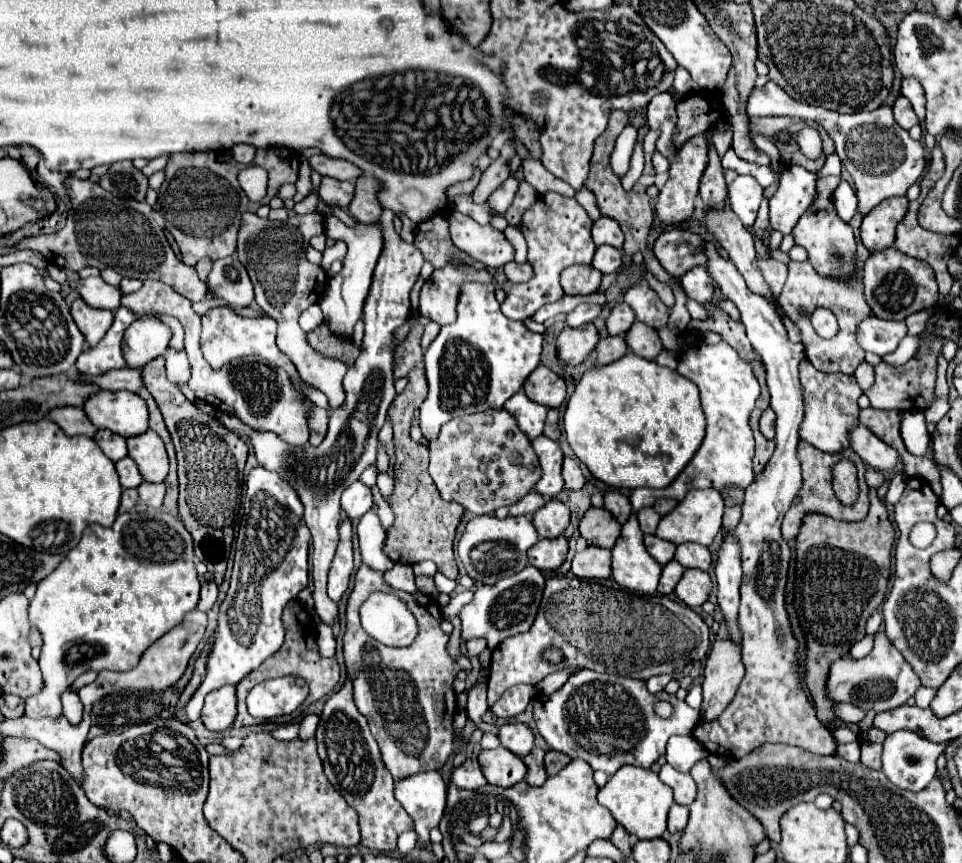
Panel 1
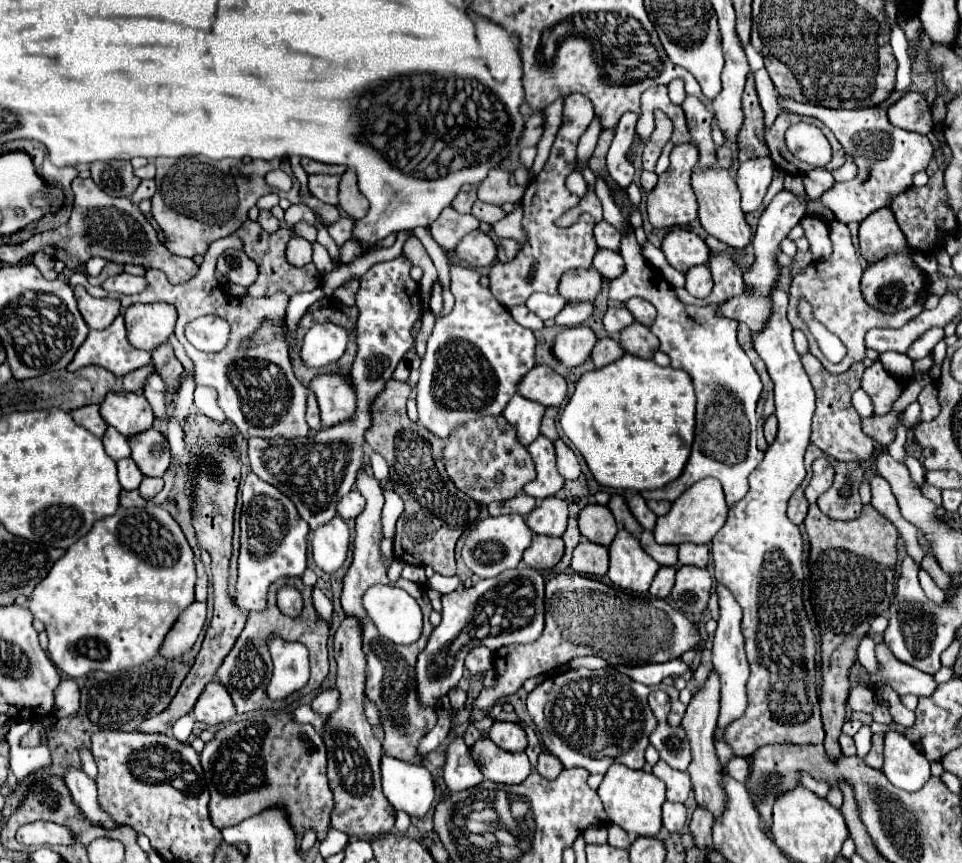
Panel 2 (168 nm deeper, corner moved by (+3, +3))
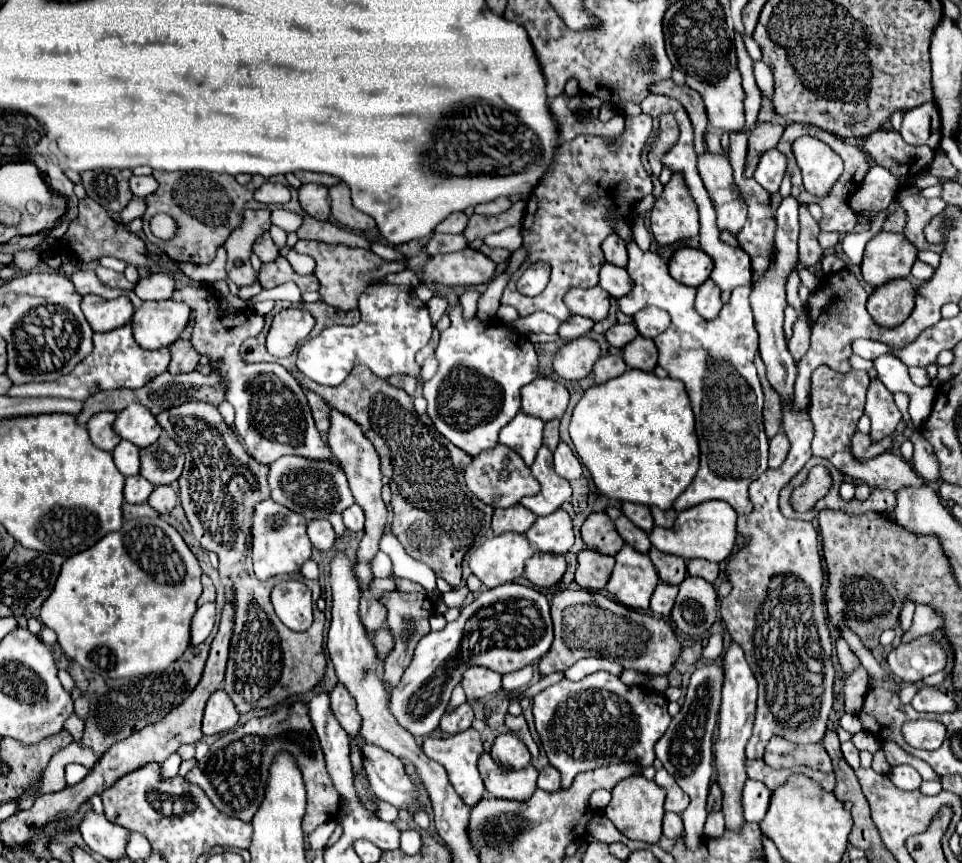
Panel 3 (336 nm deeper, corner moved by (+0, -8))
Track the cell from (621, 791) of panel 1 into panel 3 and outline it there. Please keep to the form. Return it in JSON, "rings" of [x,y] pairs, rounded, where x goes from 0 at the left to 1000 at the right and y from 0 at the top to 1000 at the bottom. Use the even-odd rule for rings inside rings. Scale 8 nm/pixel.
{"rings":[[[654,899],[648,902],[637,913],[637,925],[633,934],[629,936],[629,946],[641,957],[646,966],[650,966],[654,973],[664,973],[670,978],[683,978],[687,971],[687,950],[689,950],[689,927],[691,918],[685,913],[679,904],[673,904],[670,899]]]}

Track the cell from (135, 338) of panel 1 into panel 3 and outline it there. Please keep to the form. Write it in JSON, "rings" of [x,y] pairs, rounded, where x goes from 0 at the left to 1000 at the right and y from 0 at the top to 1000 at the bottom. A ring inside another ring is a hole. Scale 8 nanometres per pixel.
{"rings":[[[169,348],[149,350],[136,368],[136,380],[142,399],[151,406],[165,406],[186,394],[196,373],[196,357],[192,352]]]}

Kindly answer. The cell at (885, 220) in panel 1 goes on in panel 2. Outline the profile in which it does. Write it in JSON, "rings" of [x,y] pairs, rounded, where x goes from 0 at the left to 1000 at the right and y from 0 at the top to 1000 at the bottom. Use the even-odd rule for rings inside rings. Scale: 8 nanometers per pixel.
{"rings":[[[923,240],[906,247],[894,258],[894,293],[902,305],[911,305],[923,295],[944,293],[944,282]]]}

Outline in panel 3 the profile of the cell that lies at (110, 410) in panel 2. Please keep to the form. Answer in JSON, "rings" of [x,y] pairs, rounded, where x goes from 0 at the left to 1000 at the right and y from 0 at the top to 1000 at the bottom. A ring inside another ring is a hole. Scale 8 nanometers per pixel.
{"rings":[[[134,468],[128,477],[124,477],[117,498],[144,519],[159,514],[167,505],[167,496],[161,482],[153,477],[153,473],[149,473],[147,468]]]}

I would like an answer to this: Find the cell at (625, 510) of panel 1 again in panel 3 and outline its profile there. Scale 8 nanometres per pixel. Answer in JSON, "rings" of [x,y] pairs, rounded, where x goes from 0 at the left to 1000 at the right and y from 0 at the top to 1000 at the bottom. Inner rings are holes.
{"rings":[[[646,596],[646,598],[639,603],[639,612],[641,612],[643,621],[646,621],[652,630],[656,630],[660,637],[664,637],[664,640],[668,640],[668,642],[675,640],[675,635],[677,635],[677,630],[673,630],[675,621],[673,621],[666,612],[662,612],[656,603],[652,603],[652,598]]]}

